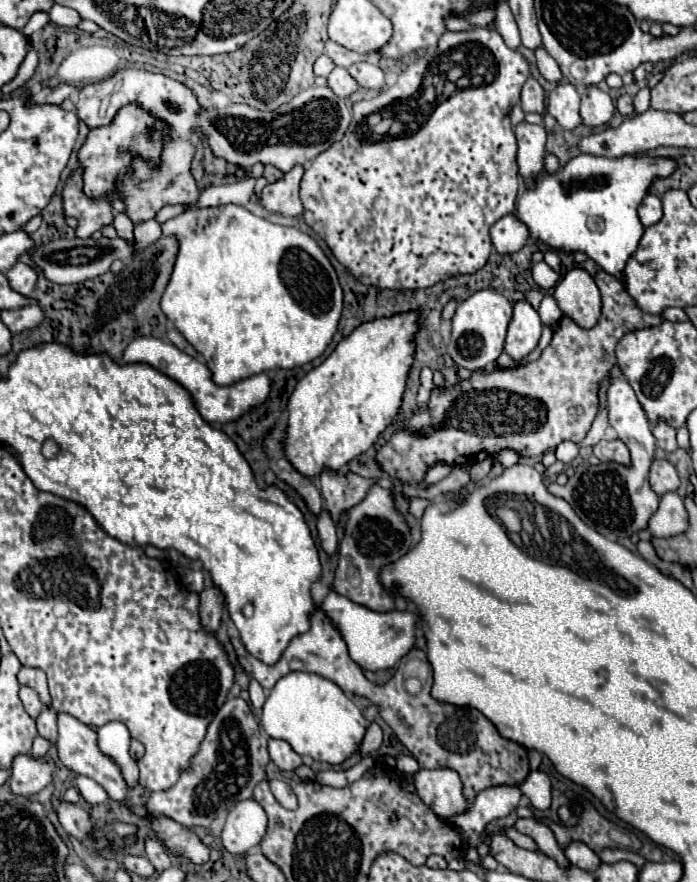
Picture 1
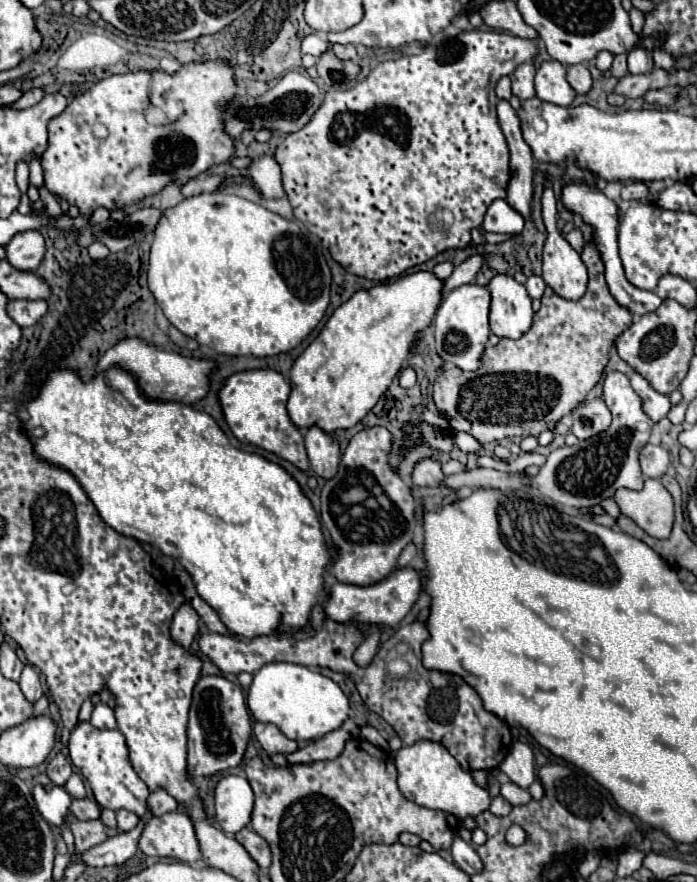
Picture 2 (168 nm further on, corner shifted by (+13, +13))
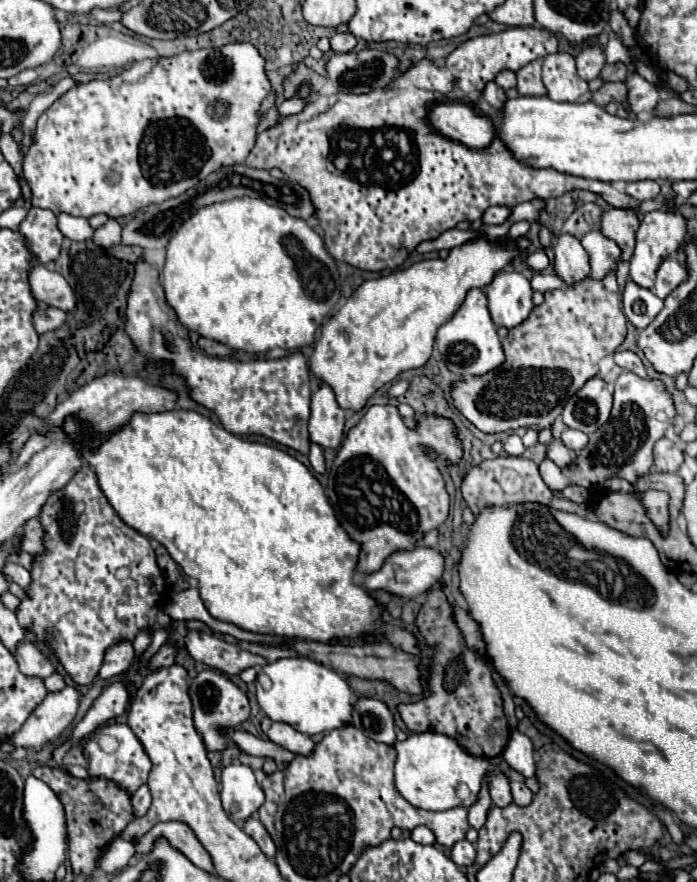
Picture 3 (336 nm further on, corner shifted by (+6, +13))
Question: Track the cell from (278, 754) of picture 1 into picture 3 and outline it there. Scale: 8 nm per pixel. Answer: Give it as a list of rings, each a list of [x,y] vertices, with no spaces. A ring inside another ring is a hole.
[[[264,718],[262,720],[262,732],[278,746],[294,752],[294,754],[300,754],[300,756],[306,756],[314,750],[314,742],[310,740],[310,736],[294,730],[290,724],[284,724],[284,722],[272,722],[270,718]]]

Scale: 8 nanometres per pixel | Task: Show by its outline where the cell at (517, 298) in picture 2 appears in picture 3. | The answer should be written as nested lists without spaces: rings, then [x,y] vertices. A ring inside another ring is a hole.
[[[514,270],[498,272],[486,288],[486,296],[492,320],[498,328],[504,326],[510,330],[522,324],[534,308],[530,282]]]

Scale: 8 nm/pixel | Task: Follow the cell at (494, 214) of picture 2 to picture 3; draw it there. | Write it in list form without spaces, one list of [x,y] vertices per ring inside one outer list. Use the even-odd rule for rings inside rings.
[[[490,206],[482,216],[484,224],[504,224],[510,218],[512,210],[508,206]]]

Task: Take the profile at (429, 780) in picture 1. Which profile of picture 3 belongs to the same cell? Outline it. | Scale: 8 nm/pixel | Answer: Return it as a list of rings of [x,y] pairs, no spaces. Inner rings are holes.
[[[436,732],[410,734],[404,742],[396,742],[396,788],[416,808],[450,810],[456,806],[470,808],[478,802],[480,786],[490,762],[470,756],[454,738]]]

